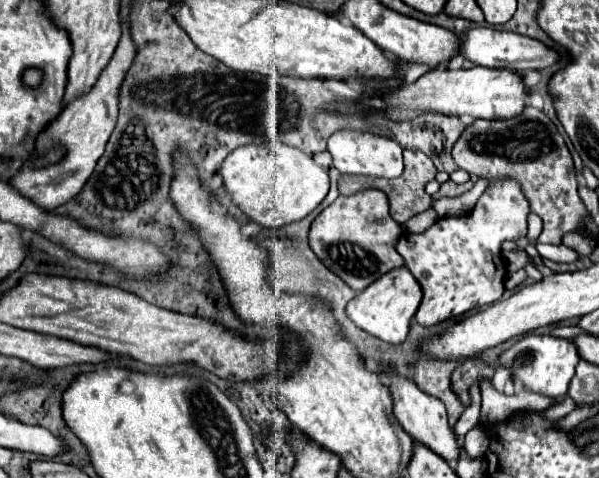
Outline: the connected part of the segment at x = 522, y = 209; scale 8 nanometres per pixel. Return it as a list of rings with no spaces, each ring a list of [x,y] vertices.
[[[507,177],[489,183],[487,191],[475,203],[471,213],[461,217],[443,217],[419,235],[405,233],[397,243],[397,251],[403,255],[405,265],[411,269],[423,289],[423,299],[415,313],[415,321],[431,327],[471,309],[499,301],[505,291],[503,279],[507,275],[501,259],[501,243],[527,236],[529,213],[531,205],[519,183]]]

